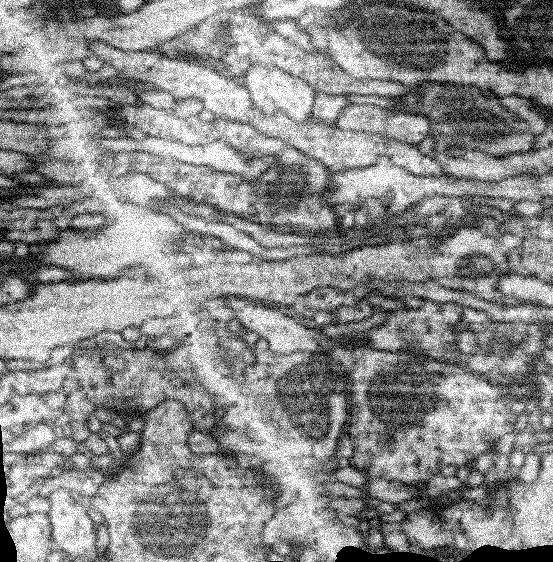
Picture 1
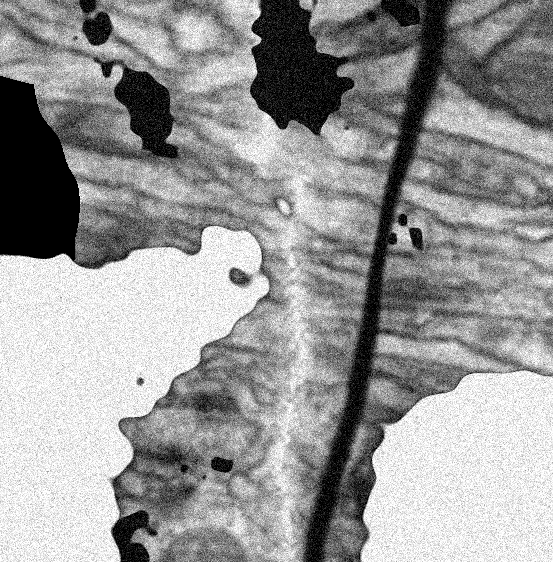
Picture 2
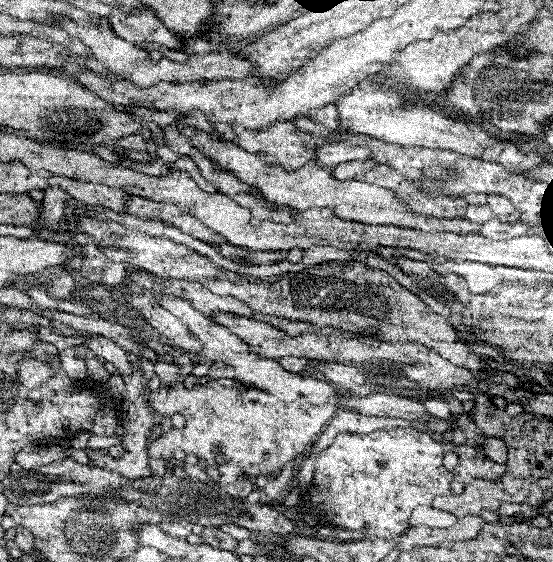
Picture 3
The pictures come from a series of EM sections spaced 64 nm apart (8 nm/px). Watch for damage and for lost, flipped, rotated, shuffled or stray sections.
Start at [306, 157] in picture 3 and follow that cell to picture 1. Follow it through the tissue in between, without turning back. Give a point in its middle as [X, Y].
[271, 89]

